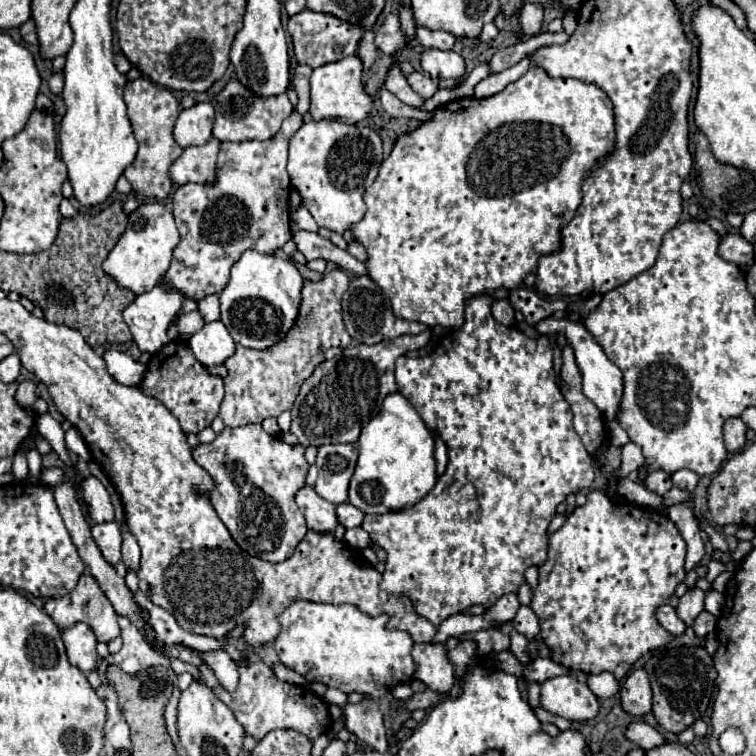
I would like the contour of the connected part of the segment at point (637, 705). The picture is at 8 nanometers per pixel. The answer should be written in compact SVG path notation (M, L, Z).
M643 668L633 670L619 690L621 706L629 716L645 716L651 712L651 686Z

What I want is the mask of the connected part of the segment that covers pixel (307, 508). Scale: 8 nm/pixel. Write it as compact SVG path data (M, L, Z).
M303 486L297 492L295 502L307 520L307 528L311 528L315 532L335 530L335 526L337 526L335 506L331 502L327 502L325 498L321 498L313 490L313 486Z

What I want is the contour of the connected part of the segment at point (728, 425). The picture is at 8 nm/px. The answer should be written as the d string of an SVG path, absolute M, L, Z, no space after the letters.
M729 418L723 426L723 434L725 434L725 448L729 454L739 452L745 446L745 432L747 426L741 422L741 418Z

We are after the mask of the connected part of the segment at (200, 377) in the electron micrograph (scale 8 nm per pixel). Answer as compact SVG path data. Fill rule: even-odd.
M179 340L169 342L161 352L151 356L147 374L139 388L167 406L169 412L179 420L181 428L193 434L197 434L205 426L211 426L223 400L223 380L219 376L211 376L205 366L195 360L191 348Z

